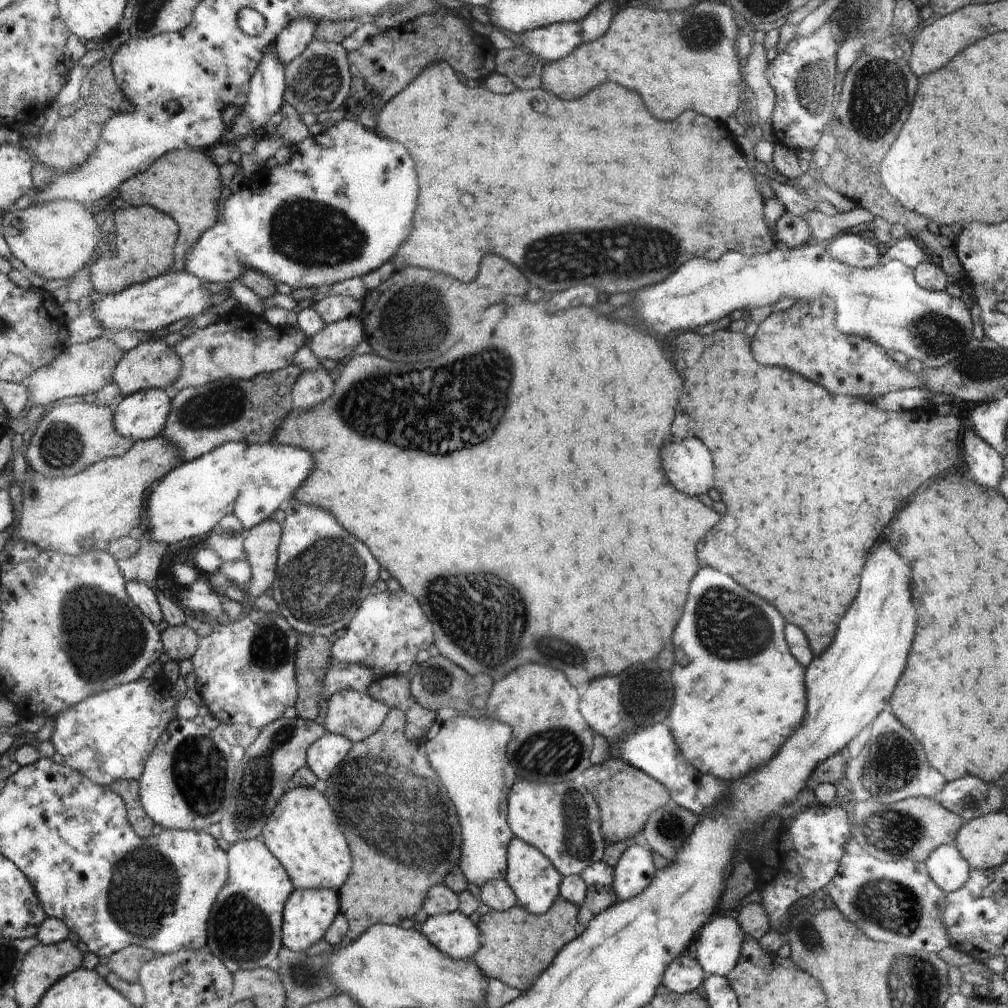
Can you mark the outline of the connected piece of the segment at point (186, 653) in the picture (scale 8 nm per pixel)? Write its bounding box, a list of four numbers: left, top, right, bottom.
[163,623,202,663]

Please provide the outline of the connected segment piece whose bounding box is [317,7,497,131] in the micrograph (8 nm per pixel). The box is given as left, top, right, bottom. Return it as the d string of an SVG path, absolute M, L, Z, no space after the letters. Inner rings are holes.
M436 7L432 13L407 22L401 28L390 28L386 34L370 36L358 50L351 51L350 63L356 84L352 84L352 100L344 103L348 107L348 116L336 116L336 111L326 111L317 116L317 122L328 129L340 120L353 118L364 128L374 131L378 127L379 114L387 103L418 79L432 63L447 62L466 80L482 80L488 74L492 75L497 49L489 38L482 38L464 26L460 18L450 14L452 11Z

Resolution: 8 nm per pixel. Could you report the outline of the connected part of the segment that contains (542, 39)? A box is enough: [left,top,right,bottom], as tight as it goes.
[521,21,585,63]

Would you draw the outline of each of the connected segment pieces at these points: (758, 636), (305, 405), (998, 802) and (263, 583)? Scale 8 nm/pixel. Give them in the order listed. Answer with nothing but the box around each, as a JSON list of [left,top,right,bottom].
[[666,566,806,782],[292,368,334,412],[934,776,1007,822],[243,518,282,600]]

